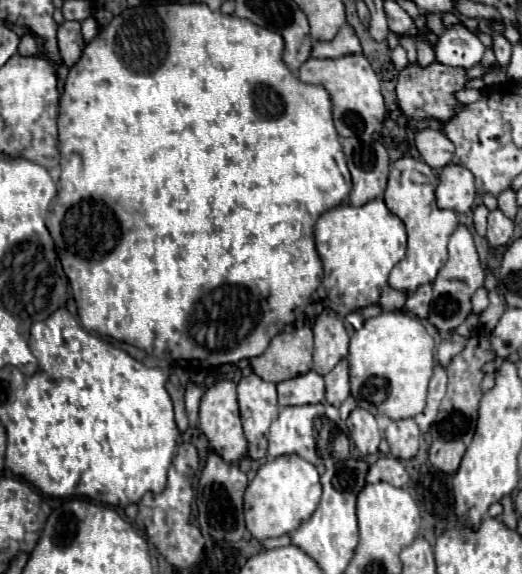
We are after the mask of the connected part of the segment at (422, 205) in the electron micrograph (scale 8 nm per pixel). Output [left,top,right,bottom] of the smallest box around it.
[385,159,457,295]

